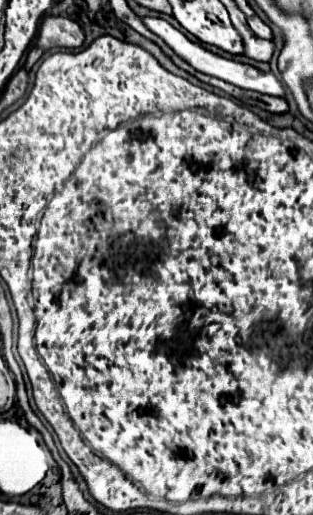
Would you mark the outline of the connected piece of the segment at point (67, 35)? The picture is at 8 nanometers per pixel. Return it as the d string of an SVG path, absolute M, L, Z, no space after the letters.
M44 16L38 28L36 48L50 50L54 46L78 48L84 42L84 34L80 26L64 16Z

